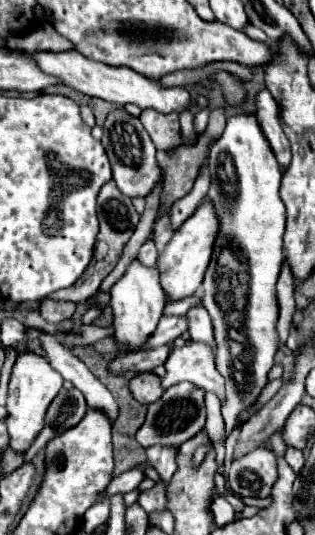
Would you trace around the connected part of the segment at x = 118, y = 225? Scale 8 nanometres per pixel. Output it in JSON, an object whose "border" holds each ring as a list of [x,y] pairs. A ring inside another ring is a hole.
{"border":[[[110,180],[108,184],[104,184],[102,190],[100,190],[100,194],[98,194],[98,220],[100,220],[100,232],[98,232],[98,240],[96,240],[96,246],[94,246],[94,258],[92,258],[92,264],[86,268],[84,276],[80,276],[80,280],[76,280],[76,284],[74,284],[72,288],[54,292],[54,294],[48,296],[48,298],[52,298],[52,300],[68,300],[68,302],[76,302],[76,304],[78,304],[78,302],[84,302],[84,300],[92,298],[92,296],[98,292],[102,280],[104,280],[104,278],[114,270],[114,266],[118,264],[118,260],[120,260],[120,256],[122,256],[122,248],[124,248],[126,242],[130,240],[130,236],[132,236],[132,232],[134,232],[134,228],[136,228],[140,216],[138,216],[138,212],[134,210],[132,200],[130,200],[128,196],[124,196],[124,194],[118,190],[118,186],[114,184],[114,180]]]}

